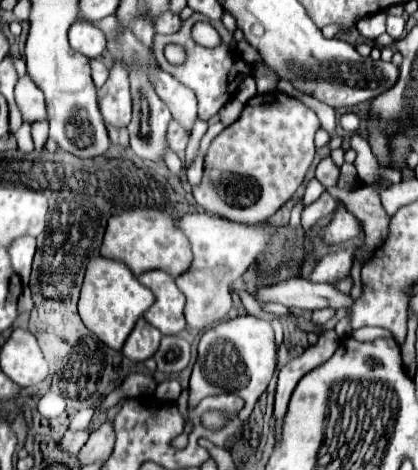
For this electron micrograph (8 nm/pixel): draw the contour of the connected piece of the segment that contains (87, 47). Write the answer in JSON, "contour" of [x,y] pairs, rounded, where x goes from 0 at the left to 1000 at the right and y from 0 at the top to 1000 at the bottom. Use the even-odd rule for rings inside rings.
{"contour":[[[179,45],[165,62],[165,91],[179,109],[208,117],[213,126],[237,121],[246,113],[246,104],[256,100],[256,83],[251,70],[218,53],[218,49],[199,49],[199,45]]]}

